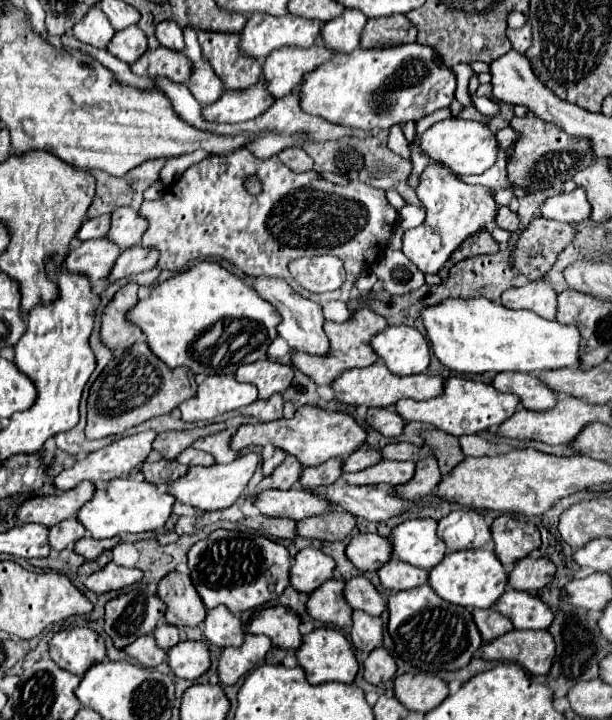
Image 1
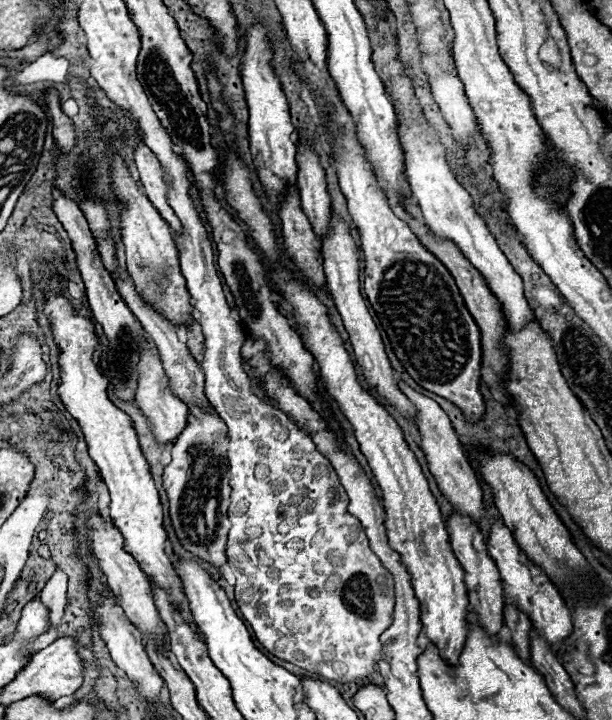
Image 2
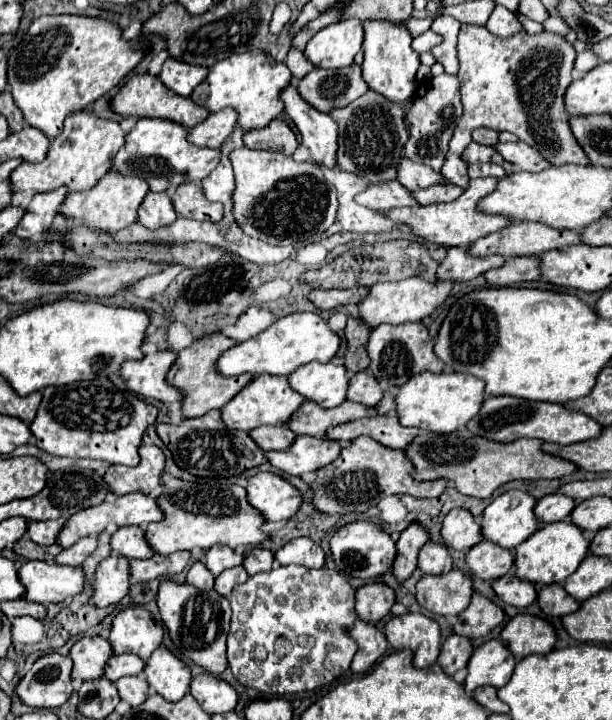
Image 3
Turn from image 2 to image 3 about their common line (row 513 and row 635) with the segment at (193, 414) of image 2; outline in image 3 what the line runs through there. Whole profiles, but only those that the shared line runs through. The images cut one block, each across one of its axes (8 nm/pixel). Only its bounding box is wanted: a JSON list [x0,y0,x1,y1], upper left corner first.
[158,580,230,676]

